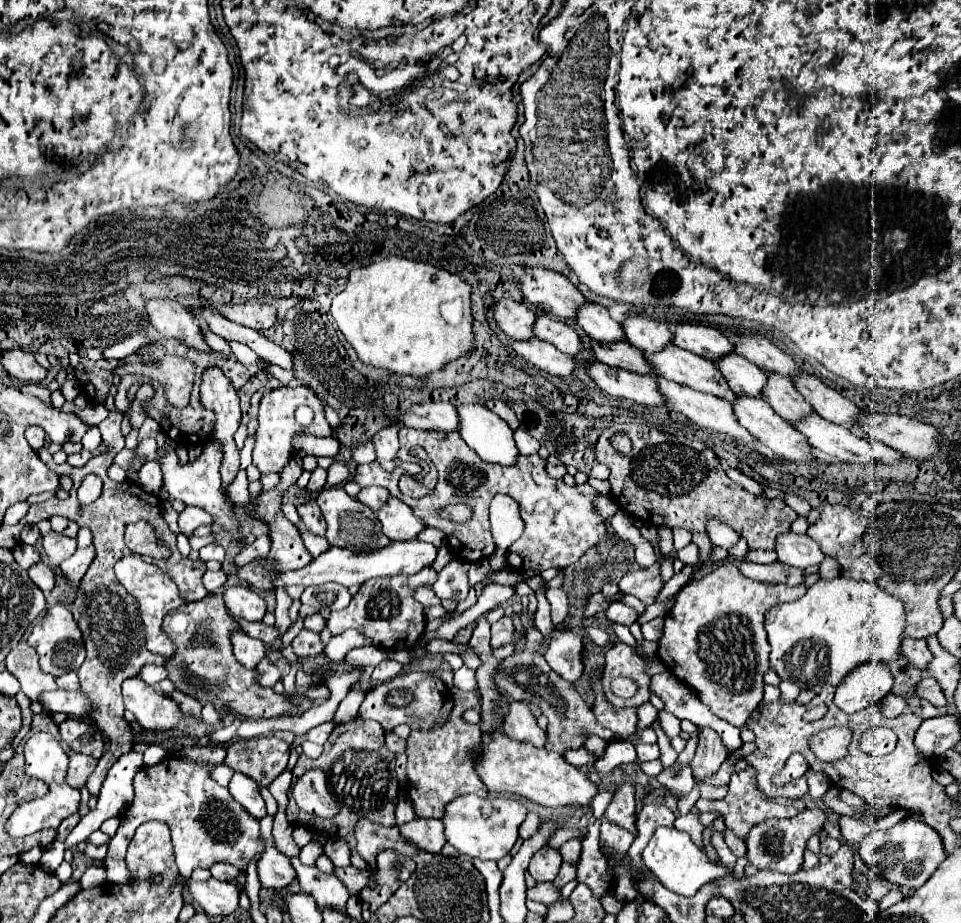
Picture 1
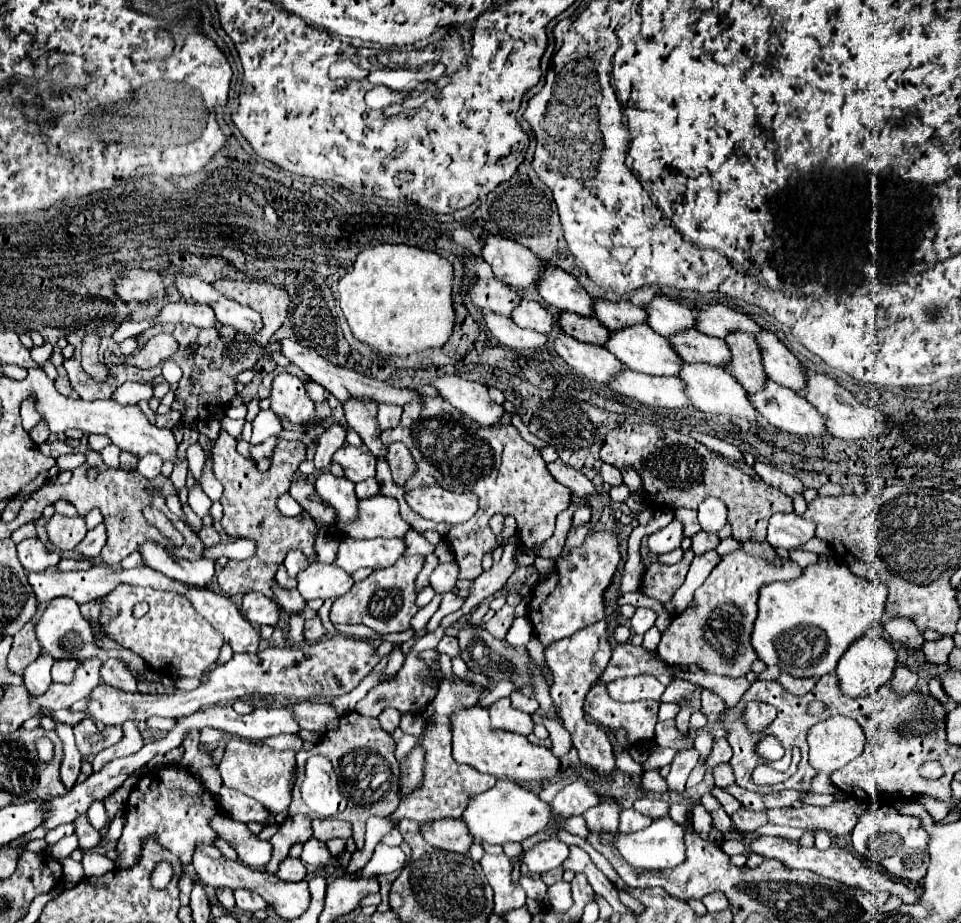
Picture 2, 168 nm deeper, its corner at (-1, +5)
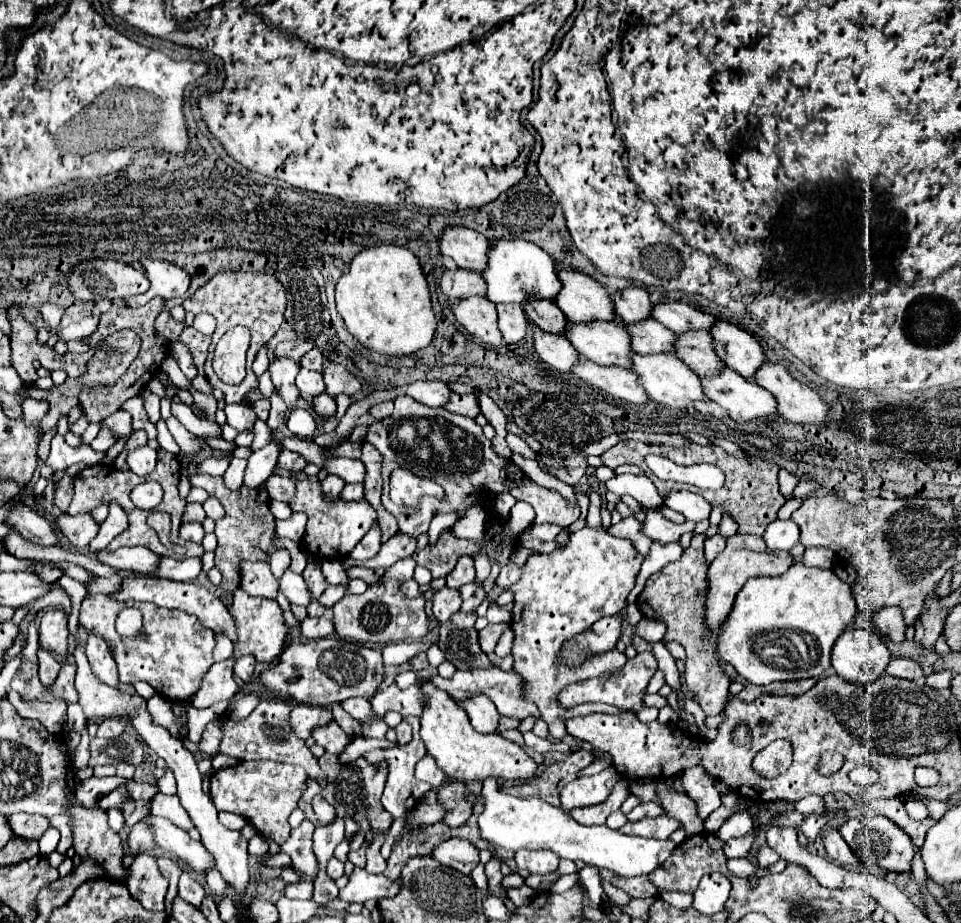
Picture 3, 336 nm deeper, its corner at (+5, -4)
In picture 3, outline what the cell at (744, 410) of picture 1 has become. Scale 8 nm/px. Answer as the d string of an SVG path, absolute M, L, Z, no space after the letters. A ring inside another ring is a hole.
M632 352L630 354L630 362L632 362L632 372L638 376L638 384L646 390L646 394L660 402L660 404L668 404L670 408L688 408L688 402L696 402L696 400L706 400L706 396L702 396L702 386L698 384L698 376L686 368L686 364L682 364L682 360L678 360L672 354L638 354Z

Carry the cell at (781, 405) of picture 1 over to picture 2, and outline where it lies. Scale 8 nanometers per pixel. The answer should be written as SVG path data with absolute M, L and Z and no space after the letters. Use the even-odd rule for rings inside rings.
M730 335L726 341L732 347L732 367L728 371L744 385L748 393L760 393L766 387L768 375L762 365L762 351L752 335Z

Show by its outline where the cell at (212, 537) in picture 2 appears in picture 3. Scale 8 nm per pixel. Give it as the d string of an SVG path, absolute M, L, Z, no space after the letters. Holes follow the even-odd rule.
M186 522L180 526L178 530L178 536L182 540L190 540L190 542L202 542L204 538L204 528L200 522Z

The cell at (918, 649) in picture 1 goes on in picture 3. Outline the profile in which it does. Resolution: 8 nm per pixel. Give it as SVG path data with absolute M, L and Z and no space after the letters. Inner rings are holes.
M880 608L872 614L874 624L878 628L878 632L892 640L892 642L904 642L904 632L906 632L906 622L902 618L902 610L900 608Z

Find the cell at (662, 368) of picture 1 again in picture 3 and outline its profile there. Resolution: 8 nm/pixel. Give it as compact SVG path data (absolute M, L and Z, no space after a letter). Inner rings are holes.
M566 322L564 336L580 352L580 356L592 362L622 364L624 368L630 368L630 336L614 322Z

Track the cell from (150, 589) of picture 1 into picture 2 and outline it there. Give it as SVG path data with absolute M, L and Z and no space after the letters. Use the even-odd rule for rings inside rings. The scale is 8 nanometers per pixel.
M118 585L102 603L102 625L106 627L106 635L111 640L140 655L150 669L174 679L200 677L202 671L216 661L224 643L220 633L200 617L184 595L158 591L152 587ZM138 601L146 601L150 607L142 619L132 615L132 607Z

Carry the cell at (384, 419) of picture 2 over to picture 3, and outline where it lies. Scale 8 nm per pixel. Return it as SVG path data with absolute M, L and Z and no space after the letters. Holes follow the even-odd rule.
M388 400L388 402L380 402L380 404L374 404L374 406L370 406L370 414L376 418L376 420L382 420L382 418L386 418L386 416L390 416L390 412L394 410L394 404Z

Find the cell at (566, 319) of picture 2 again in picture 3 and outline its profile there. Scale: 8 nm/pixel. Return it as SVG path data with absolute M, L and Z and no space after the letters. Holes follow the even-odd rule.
M528 300L522 304L522 308L540 330L562 334L562 324L566 324L566 318L552 300Z

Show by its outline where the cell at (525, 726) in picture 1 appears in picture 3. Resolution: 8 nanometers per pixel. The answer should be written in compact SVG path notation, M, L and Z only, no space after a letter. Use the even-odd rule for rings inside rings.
M478 694L478 696L472 696L468 700L462 702L462 708L466 710L468 718L470 718L470 724L482 732L482 734L490 734L490 732L496 732L496 726L498 726L498 710L494 708L494 704Z

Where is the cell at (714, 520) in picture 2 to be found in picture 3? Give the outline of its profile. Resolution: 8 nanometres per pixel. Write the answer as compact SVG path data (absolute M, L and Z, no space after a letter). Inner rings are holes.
M670 490L664 498L664 504L692 522L700 522L710 516L710 504L702 496L688 490Z

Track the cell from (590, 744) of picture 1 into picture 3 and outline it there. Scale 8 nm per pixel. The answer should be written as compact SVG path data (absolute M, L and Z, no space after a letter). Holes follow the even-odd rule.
M506 628L506 632L502 632L502 636L498 640L498 646L496 646L496 652L494 652L496 658L504 658L506 654L510 654L510 650L512 650L512 638L514 638L514 632L510 628Z

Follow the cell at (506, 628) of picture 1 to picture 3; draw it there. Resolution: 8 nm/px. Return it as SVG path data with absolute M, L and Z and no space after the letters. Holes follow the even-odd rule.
M490 624L490 626L486 626L484 630L480 630L480 632L478 632L480 648L482 648L486 654L492 654L492 652L494 652L496 642L498 642L498 638L500 638L502 630L504 630L504 628L502 628L500 624Z

